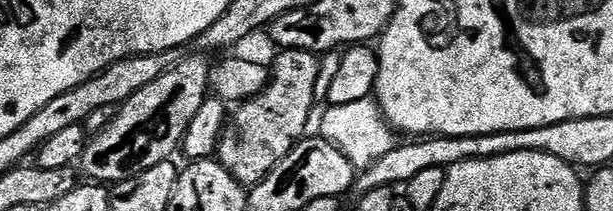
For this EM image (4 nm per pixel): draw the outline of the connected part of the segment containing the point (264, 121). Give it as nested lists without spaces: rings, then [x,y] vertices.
[[[280,50],[277,55],[276,63],[270,66],[268,87],[254,101],[242,102],[235,107],[234,113],[224,123],[220,145],[216,148],[215,157],[245,188],[257,186],[285,156],[283,149],[256,150],[256,105],[260,105],[260,122],[266,129],[276,134],[296,135],[307,124],[312,106],[317,105],[314,84],[317,83],[321,59],[305,50]]]

